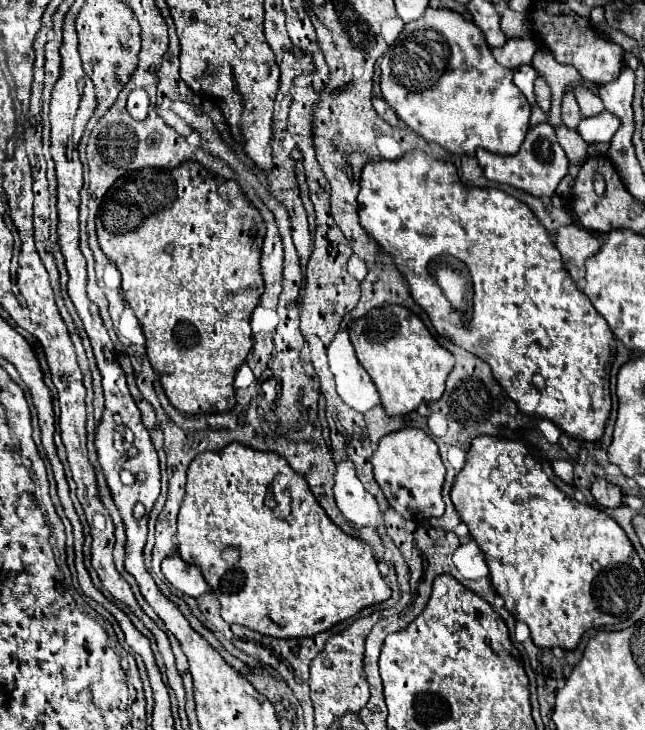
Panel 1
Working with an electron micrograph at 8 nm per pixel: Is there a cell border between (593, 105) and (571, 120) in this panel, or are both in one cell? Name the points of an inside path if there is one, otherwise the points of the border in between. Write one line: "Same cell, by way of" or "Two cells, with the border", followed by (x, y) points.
Two cells, with the border (573, 93), (576, 96), (576, 99), (578, 100), (582, 115), (585, 118)

